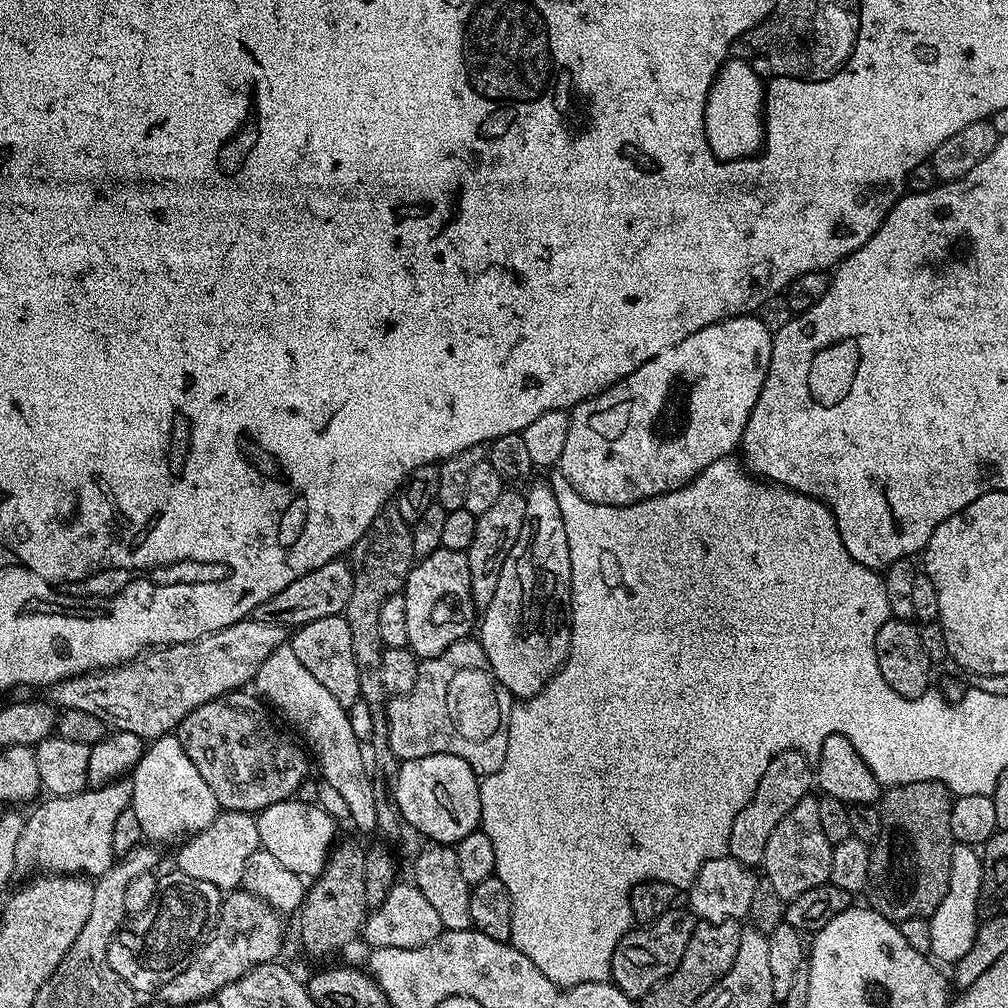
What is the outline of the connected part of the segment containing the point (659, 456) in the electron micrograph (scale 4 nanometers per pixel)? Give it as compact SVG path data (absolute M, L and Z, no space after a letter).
M756 314L735 316L729 320L711 324L698 330L698 334L690 334L690 338L678 342L678 346L670 346L670 350L662 350L658 358L650 358L650 362L638 366L634 374L622 378L605 392L600 392L596 396L591 396L589 400L577 404L571 409L568 418L570 430L566 434L566 447L562 450L562 458L558 465L559 475L564 476L566 482L570 482L570 486L574 486L578 494L582 494L582 498L610 506L637 504L686 486L699 472L706 470L710 462L718 462L723 456L732 456L739 449L740 439L746 430L746 422L754 410L754 402L758 402L758 394L762 394L762 386L766 382L766 374L772 357L772 337L773 333L768 331L767 326Z

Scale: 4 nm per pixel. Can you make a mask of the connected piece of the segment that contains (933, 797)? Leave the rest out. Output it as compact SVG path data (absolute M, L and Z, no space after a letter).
M910 782L889 787L879 801L881 832L870 851L870 874L866 889L867 903L872 911L882 914L890 922L906 918L935 917L938 902L950 895L952 884L952 848L954 841L950 830L950 810L953 795L942 782Z

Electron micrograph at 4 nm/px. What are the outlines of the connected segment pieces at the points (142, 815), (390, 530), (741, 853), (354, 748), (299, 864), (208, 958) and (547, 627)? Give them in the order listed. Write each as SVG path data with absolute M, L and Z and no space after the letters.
M176 734L159 736L144 749L144 757L130 773L132 781L131 807L138 814L138 826L142 826L145 837L152 840L172 840L179 832L195 834L201 832L221 811L214 798L214 790L206 786L202 774L190 762L190 754L182 750L180 737Z
M385 506L370 522L366 534L354 545L350 553L354 590L350 602L344 607L342 615L348 619L350 638L354 642L354 662L358 662L358 686L360 699L370 706L374 718L374 730L370 747L376 751L376 768L388 778L395 777L398 767L396 756L388 745L388 714L386 711L386 693L382 686L382 654L384 643L378 634L378 610L386 598L397 595L408 581L408 571L417 559L412 541L412 525L407 524L398 514L395 506Z
M794 751L783 752L775 756L770 762L770 766L766 766L766 774L762 774L762 782L758 782L758 790L754 790L754 798L750 798L750 802L746 802L746 806L742 806L742 810L738 810L738 818L734 818L734 826L730 826L728 855L740 864L763 865L766 842L770 842L770 834L774 834L774 826L778 826L778 822L782 822L782 818L786 818L786 814L790 814L790 810L794 810L794 806L798 806L798 802L802 802L802 798L809 795L813 788L814 768L809 757Z
M285 642L275 648L270 658L258 666L254 688L300 731L299 739L306 745L315 771L316 768L320 771L319 779L338 790L346 806L350 806L351 823L357 824L364 832L373 831L376 828L376 791L372 789L373 777L368 776L368 768L364 765L364 752L360 749L363 748L362 741L354 738L348 710L316 681L314 674L310 674L310 670L306 670L298 658L294 658L291 643Z
M299 798L274 802L274 806L266 806L256 816L258 822L258 838L260 847L264 848L286 870L294 870L301 878L315 878L319 876L328 864L328 857L337 843L336 828L337 821L332 819L332 815L319 804L307 804Z
M232 890L221 899L220 915L216 917L210 935L196 950L191 962L170 982L158 990L164 1004L190 1006L199 1000L213 999L230 982L246 975L251 968L271 964L284 944L285 917L265 902L261 896L243 890Z
M551 483L535 484L526 492L526 522L522 526L520 542L516 545L516 551L506 558L506 566L502 566L502 578L498 578L494 602L483 609L478 624L478 639L482 650L498 682L514 698L533 696L547 686L548 679L563 666L572 637L572 579L570 546L566 546L566 526L562 526L562 510L558 510L558 498L554 498Z

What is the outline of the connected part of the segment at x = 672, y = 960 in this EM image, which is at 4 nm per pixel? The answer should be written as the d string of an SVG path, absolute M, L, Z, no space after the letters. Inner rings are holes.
M673 906L647 926L633 927L614 946L611 983L631 1000L639 1001L654 985L660 984L682 962L686 946L697 926L696 915L684 906Z

